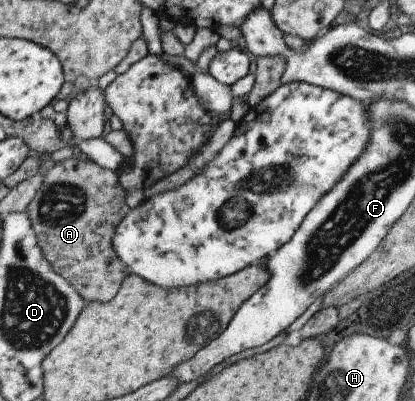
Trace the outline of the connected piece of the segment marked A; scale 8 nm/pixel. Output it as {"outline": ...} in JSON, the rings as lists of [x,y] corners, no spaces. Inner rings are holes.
{"outline":[[[71,156],[54,162],[42,177],[40,187],[34,192],[34,197],[25,209],[35,233],[37,246],[50,267],[63,277],[86,303],[109,302],[118,293],[121,281],[130,275],[111,244],[115,227],[129,212],[124,202],[123,189],[117,185],[116,173],[94,162],[80,161]]]}

